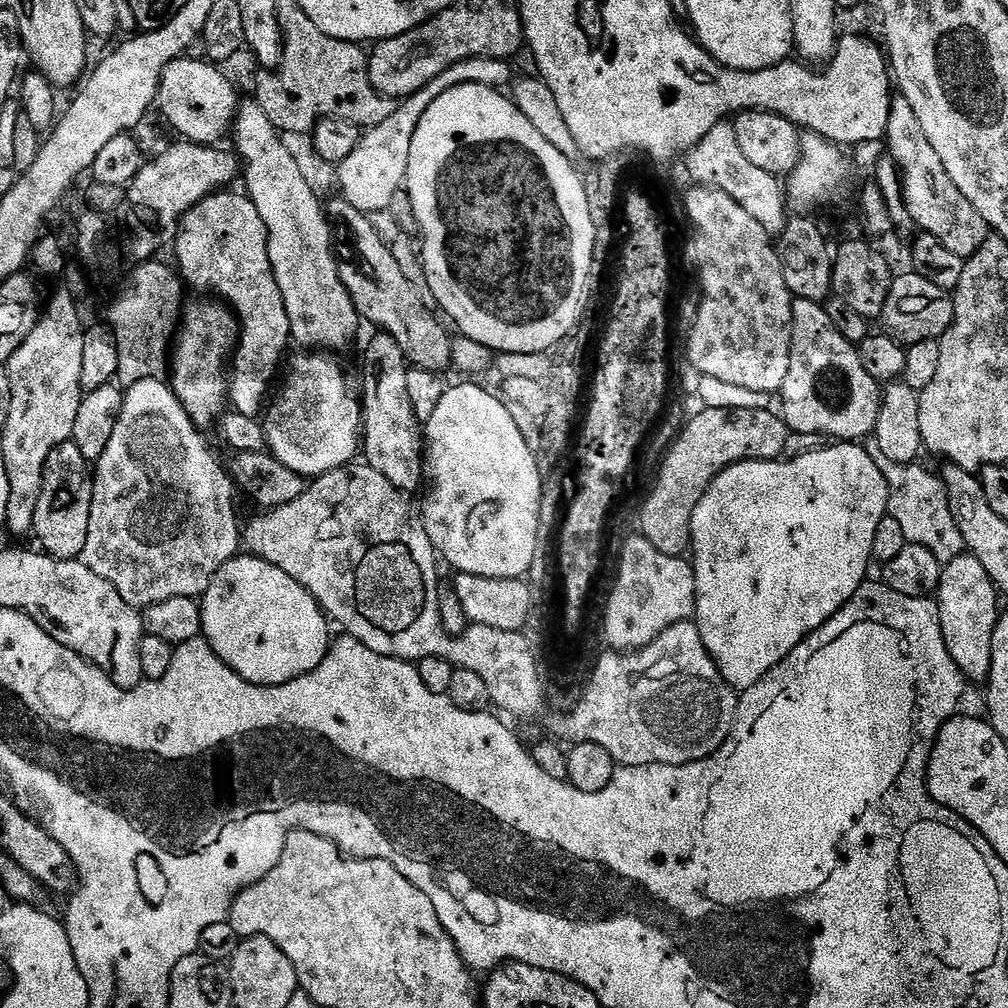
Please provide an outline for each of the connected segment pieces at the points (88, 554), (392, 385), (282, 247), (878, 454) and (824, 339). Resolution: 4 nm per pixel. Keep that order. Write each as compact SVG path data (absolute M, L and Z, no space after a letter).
M163 379L143 380L137 384L127 385L122 402L122 414L118 414L118 422L114 426L114 434L110 434L110 442L106 450L102 450L102 458L95 461L94 475L92 478L92 505L90 506L90 530L86 534L86 546L82 562L94 574L106 578L118 594L130 607L143 610L154 602L166 602L166 598L193 598L203 597L204 591L210 586L214 574L226 562L230 562L242 548L242 524L236 521L236 508L232 505L232 492L234 485L229 469L220 465L220 460L208 449L208 444L203 440L201 429L196 427L194 421L188 417L182 402L173 394L171 387Z
M377 331L376 337L364 348L364 396L362 392L362 456L363 459L390 486L394 486L399 492L415 493L420 480L426 476L426 441L422 431L422 422L414 414L414 408L410 403L410 394L406 391L406 374L410 367L408 359L402 354L402 346L390 338L388 332Z
M255 102L249 104L241 103L236 113L234 121L234 137L236 136L235 151L238 153L242 161L242 180L248 183L246 187L246 195L254 202L254 206L258 206L258 214L262 214L262 222L266 226L266 234L268 235L268 253L270 254L270 266L274 270L274 278L278 282L278 290L282 290L282 302L286 302L286 314L290 318L290 330L292 331L292 340L300 343L299 346L304 350L332 350L328 348L344 348L356 336L356 331L362 325L362 317L357 309L356 303L352 300L352 295L346 290L344 285L345 277L340 276L340 268L336 265L336 256L332 253L332 236L334 240L334 228L330 223L325 205L320 204L320 200L316 197L314 189L308 185L308 180L304 177L304 172L300 169L300 164L296 161L296 156L290 149L284 145L285 137L272 125L270 118L266 118L266 114L262 110L262 106Z
M874 438L867 441L866 447L870 458L874 458L874 466L882 470L888 483L888 515L894 518L894 522L898 522L898 526L902 526L902 534L906 534L908 543L926 546L926 550L930 550L934 558L940 560L941 565L949 564L954 558L965 555L962 530L958 530L958 522L954 522L954 514L950 514L948 491L944 489L943 479L937 473L935 476L930 469L923 468L923 463L899 464L891 458L886 458L886 454L882 454L882 446L878 446Z
M793 299L790 370L786 370L786 382L778 396L779 399L784 399L782 419L791 431L822 435L836 442L860 442L875 433L880 413L882 384L869 374L866 366L862 366L857 345L842 338L842 334L834 330L834 322L830 322L827 307L823 303Z

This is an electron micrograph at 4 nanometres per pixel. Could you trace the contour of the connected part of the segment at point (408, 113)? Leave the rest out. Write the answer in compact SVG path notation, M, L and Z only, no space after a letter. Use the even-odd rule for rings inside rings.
M470 58L466 62L458 62L454 66L450 66L450 70L442 70L442 74L438 74L438 78L434 78L426 86L422 86L422 90L399 101L396 105L396 112L390 114L390 118L386 118L386 122L367 129L361 135L354 154L350 154L350 158L346 158L338 165L338 172L340 172L339 195L360 212L387 213L392 207L394 194L405 187L408 179L408 163L410 162L410 142L414 142L414 130L418 130L418 122L422 122L422 114L426 114L426 110L430 110L431 104L438 102L438 98L442 98L442 94L446 94L446 90L454 90L463 84L477 84L504 90L513 83L513 80L514 68L507 60Z

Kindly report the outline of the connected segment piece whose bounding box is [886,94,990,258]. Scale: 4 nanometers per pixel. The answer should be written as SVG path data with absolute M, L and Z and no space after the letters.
M899 94L892 97L887 144L887 155L902 173L902 204L908 207L913 222L920 227L919 231L938 238L938 242L942 242L942 246L954 254L965 258L972 256L990 234L989 226L982 214L970 206L970 198L966 198L966 194L954 186L954 178L946 174L946 166L942 166L942 158L938 158L934 146L930 146L930 138L926 138L922 131L910 102Z

